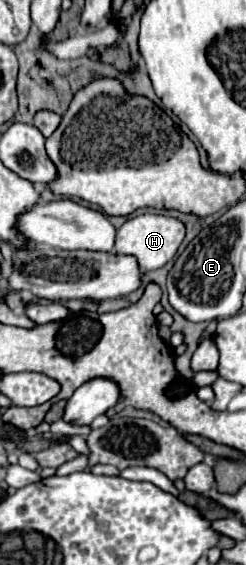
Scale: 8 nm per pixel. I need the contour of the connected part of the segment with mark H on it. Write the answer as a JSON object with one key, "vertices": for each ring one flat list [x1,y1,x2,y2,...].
{"vertices":[[139,214,139,216,127,220,117,230,113,252,135,256,137,264,139,264,139,270,149,272,149,270,163,268,175,256,183,238,185,238,185,226,179,220,169,218,169,216,159,216,159,214]]}

